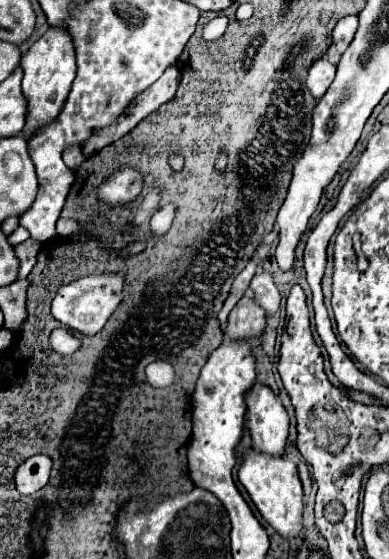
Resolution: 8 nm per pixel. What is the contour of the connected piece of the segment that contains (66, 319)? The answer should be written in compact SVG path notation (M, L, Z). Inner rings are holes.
M108 273L102 275L100 279L82 277L74 285L66 285L58 291L58 295L52 301L52 315L56 321L82 335L96 335L122 301L122 289L124 289L124 273Z

